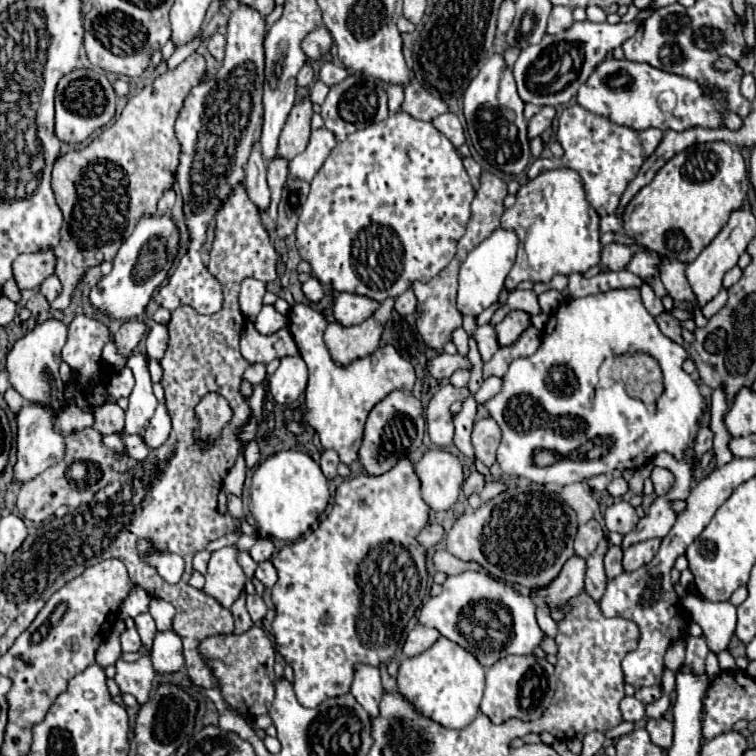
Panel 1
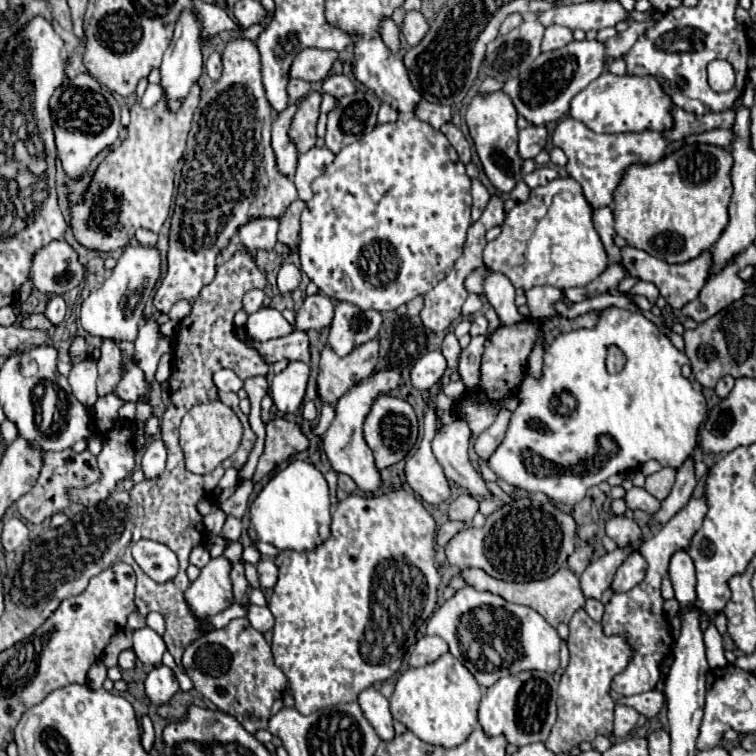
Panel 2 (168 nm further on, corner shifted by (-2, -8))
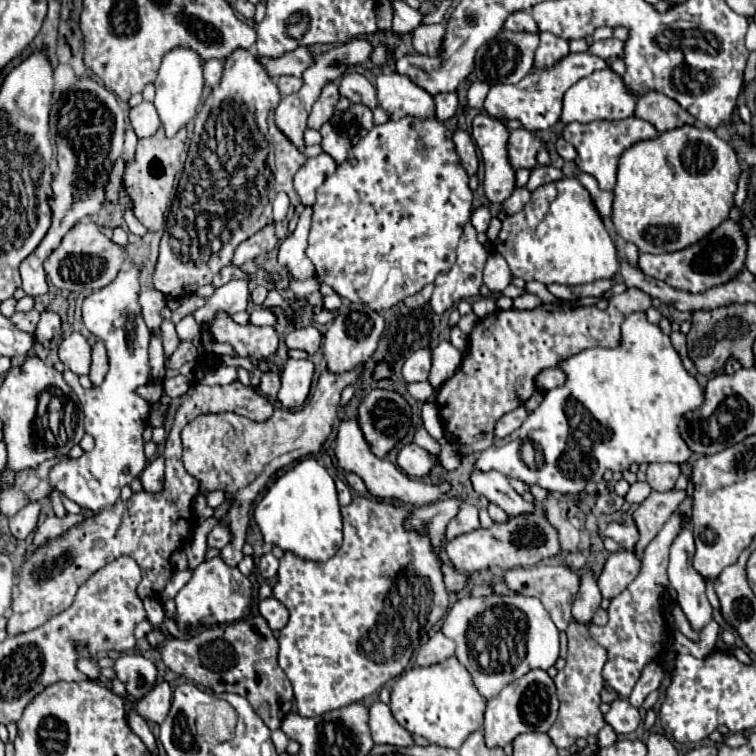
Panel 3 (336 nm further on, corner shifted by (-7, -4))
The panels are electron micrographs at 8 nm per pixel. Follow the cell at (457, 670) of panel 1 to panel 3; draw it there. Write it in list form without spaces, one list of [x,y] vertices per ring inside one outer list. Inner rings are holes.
[[[449,657],[443,663],[413,667],[403,673],[391,689],[389,707],[397,723],[407,731],[425,737],[433,745],[457,749],[473,731],[483,727],[485,699],[475,689],[469,671],[455,657]]]

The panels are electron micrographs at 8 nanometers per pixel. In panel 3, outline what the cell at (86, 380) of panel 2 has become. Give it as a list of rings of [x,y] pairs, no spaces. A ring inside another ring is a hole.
[[[71,333],[59,345],[59,359],[77,375],[87,375],[91,367],[91,347],[81,333]]]

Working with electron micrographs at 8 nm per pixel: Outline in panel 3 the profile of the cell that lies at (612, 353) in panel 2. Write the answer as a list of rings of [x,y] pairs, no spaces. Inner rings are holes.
[[[627,289],[621,295],[615,295],[609,299],[609,307],[605,311],[597,307],[571,307],[563,303],[551,303],[551,305],[539,305],[531,311],[519,311],[519,309],[497,309],[485,319],[479,319],[475,327],[471,329],[467,337],[467,351],[461,359],[459,369],[451,379],[447,379],[439,391],[437,391],[437,409],[439,419],[443,427],[443,435],[447,441],[459,445],[459,453],[471,455],[477,451],[483,451],[493,445],[495,435],[493,427],[495,423],[511,409],[523,405],[535,391],[535,379],[543,369],[557,367],[561,361],[581,353],[589,347],[617,347],[621,337],[621,323],[627,315],[635,311],[647,311],[651,307],[651,297],[639,289]]]

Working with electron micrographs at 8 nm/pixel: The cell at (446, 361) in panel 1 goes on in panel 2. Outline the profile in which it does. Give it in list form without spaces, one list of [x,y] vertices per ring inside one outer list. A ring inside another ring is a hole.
[[[432,351],[416,361],[414,369],[410,371],[410,381],[416,389],[428,391],[432,385],[436,385],[440,381],[444,371],[446,371],[444,355],[440,351]]]

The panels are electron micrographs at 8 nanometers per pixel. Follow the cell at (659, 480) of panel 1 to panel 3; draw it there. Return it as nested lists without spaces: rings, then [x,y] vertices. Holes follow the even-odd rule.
[[[651,463],[647,467],[647,483],[655,491],[671,491],[679,473],[679,465],[675,463]]]

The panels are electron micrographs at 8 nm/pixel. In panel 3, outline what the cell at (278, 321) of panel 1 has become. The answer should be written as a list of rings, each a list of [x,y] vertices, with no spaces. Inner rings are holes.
[[[257,307],[249,313],[249,323],[251,325],[273,325],[275,323],[275,315],[271,313],[271,309],[263,309]]]

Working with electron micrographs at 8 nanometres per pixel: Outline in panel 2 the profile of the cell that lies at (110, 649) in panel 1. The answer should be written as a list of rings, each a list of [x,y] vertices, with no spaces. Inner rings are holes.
[[[96,661],[90,667],[90,671],[88,671],[88,685],[94,687],[94,689],[100,689],[102,683],[104,683],[104,679],[106,679],[106,671],[108,671],[106,665],[102,661]]]

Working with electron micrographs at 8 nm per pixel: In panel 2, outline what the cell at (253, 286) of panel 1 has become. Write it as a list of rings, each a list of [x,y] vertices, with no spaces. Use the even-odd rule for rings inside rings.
[[[252,289],[252,291],[248,291],[248,293],[244,295],[244,299],[242,299],[246,315],[256,313],[256,311],[262,307],[262,301],[264,301],[264,291],[262,291],[262,289]]]

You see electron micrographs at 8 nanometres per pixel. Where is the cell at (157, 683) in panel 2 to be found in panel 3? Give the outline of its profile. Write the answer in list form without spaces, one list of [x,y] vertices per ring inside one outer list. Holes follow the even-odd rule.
[[[163,681],[145,699],[137,701],[135,711],[145,721],[153,721],[153,723],[161,725],[165,715],[169,713],[169,707],[171,707],[171,689],[169,689],[169,683]]]

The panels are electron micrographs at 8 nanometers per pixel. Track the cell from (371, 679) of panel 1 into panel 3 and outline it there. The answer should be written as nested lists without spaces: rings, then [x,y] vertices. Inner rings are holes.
[[[381,701],[369,707],[369,727],[375,743],[389,743],[399,747],[415,745],[411,733],[395,721],[395,717],[391,715],[391,709]]]

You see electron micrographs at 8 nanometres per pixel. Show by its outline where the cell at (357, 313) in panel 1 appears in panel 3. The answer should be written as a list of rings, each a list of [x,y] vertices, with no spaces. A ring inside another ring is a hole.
[[[363,303],[341,305],[339,315],[323,335],[323,357],[327,361],[327,369],[331,373],[345,373],[355,369],[357,365],[363,365],[375,353],[383,327],[385,327],[383,317],[377,311],[365,307]]]

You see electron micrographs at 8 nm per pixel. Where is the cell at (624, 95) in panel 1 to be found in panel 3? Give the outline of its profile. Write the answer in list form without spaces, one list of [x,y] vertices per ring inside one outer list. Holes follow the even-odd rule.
[[[603,69],[603,71],[595,71],[593,75],[577,81],[569,91],[565,91],[565,99],[563,99],[563,113],[561,113],[561,123],[591,123],[591,121],[599,121],[599,119],[627,119],[633,115],[635,109],[635,101],[637,95],[629,93],[623,85],[623,79],[613,73],[611,69]]]

